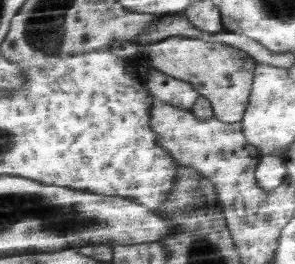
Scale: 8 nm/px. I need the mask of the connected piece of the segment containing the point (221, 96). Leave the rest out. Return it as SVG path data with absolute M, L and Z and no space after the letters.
M180 35L149 43L144 56L152 68L192 83L200 94L212 100L214 113L221 120L238 123L246 117L255 90L256 70L259 69L259 62L248 51L222 41L214 43L210 38Z

